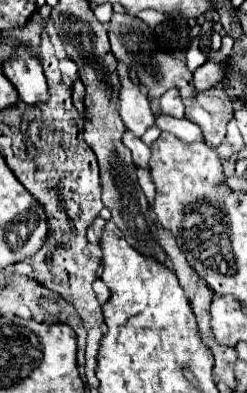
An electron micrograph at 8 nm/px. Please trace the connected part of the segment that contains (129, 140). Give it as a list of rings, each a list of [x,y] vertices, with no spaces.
[[[125,133],[125,135],[123,135],[123,143],[131,149],[131,153],[133,153],[133,161],[137,163],[137,167],[141,167],[141,169],[149,169],[151,147],[145,145],[141,139],[137,139],[133,133]]]

